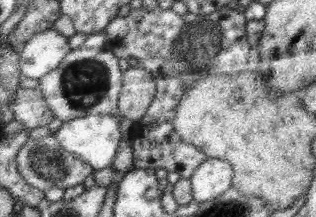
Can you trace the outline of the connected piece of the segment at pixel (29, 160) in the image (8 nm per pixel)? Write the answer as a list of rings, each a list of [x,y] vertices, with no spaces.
[[[31,134],[28,135],[25,145],[19,149],[16,159],[20,175],[27,181],[27,184],[36,186],[42,191],[53,187],[66,189],[81,184],[93,172],[86,161],[63,149],[59,145],[57,136],[51,134],[50,136],[35,139],[30,136]]]

